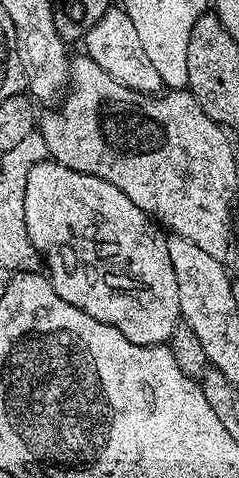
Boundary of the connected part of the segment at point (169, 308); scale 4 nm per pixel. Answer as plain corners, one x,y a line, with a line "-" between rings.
46,158
33,164
25,179
23,218
37,255
43,258
49,284
63,302
71,302
83,314
91,314
98,324
119,330
119,334
136,344
165,344
173,337
181,320
181,307
166,233
119,186

